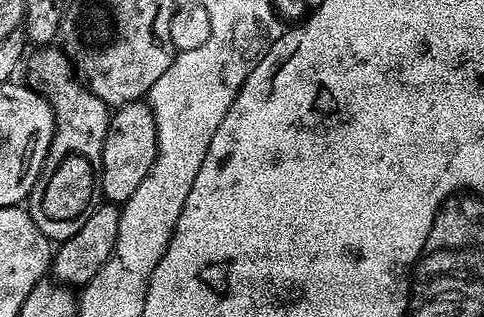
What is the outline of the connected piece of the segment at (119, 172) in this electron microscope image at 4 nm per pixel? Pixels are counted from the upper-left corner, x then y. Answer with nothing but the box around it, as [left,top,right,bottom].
[102,100,157,206]

